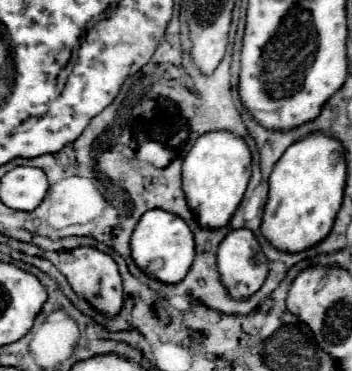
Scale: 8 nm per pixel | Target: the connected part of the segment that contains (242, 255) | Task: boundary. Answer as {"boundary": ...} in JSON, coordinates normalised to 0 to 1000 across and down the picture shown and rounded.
{"boundary":[[[676,615],[648,625],[619,663],[619,733],[631,744],[636,771],[665,803],[705,803],[739,782],[761,744],[761,695],[750,690],[739,652],[705,615]]]}

